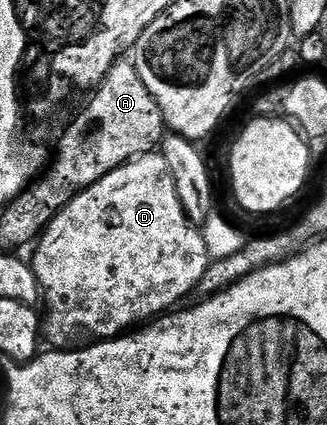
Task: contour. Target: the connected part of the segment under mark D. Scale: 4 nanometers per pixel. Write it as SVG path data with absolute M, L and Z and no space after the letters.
M160 153L152 155L141 155L139 159L133 159L126 163L120 169L108 173L100 181L93 183L88 189L79 191L74 196L73 201L68 206L63 207L58 215L46 226L40 238L37 240L38 248L34 251L32 266L34 276L38 282L40 292L41 306L46 306L46 312L43 310L40 315L40 331L50 342L49 346L54 349L66 349L77 339L86 339L94 341L105 341L107 339L119 338L123 333L153 320L155 317L161 317L171 309L179 306L178 299L186 299L192 296L198 290L198 282L204 277L204 273L211 265L211 257L208 249L205 247L205 237L199 228L191 223L190 218L184 213L184 205L180 205L180 193L176 193L176 181L168 169L168 161Z

